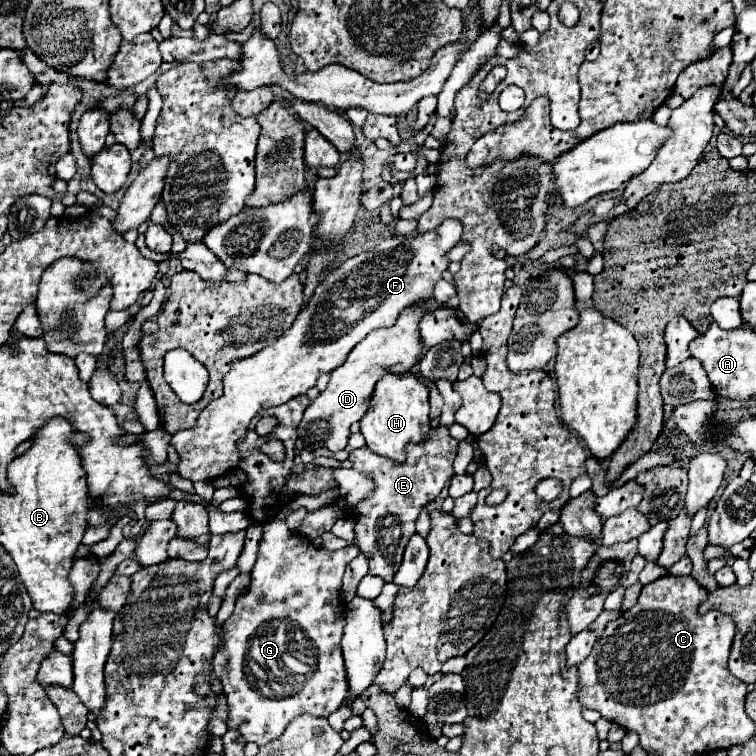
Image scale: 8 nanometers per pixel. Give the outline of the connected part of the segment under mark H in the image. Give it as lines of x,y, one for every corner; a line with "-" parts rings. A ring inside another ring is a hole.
385,374
377,386
373,396
373,408
367,412
367,416
361,420
361,434
367,440
367,446
389,460
395,460
399,464
405,462
405,446
425,442
431,430
429,424
429,390
427,386
421,386
417,382
415,374

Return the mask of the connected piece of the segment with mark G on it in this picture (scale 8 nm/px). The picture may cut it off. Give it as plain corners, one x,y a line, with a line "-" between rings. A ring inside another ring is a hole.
271,520
271,522
263,524
263,540
261,540
261,546
259,546
257,562
255,562
255,566
251,570
251,584
249,584
247,592
237,598
233,616
223,624
223,646
217,650
217,654
213,658
213,674
221,680
223,694
227,698
227,702
229,702
229,728
239,730
247,742
255,742
257,746
265,746
267,742
279,738
293,718
297,718
301,714
329,716
347,698
345,696
347,694
345,664
343,664
343,654
341,654
341,638
343,638
343,628
345,628
345,604
343,604
343,598
341,598
341,584
343,584
341,580
343,580
343,572
345,572
347,564
357,554
359,554
357,546
349,546
349,548
343,548
343,550
337,550
337,552
317,548
305,536
293,534
285,526
285,522
281,522
281,520

